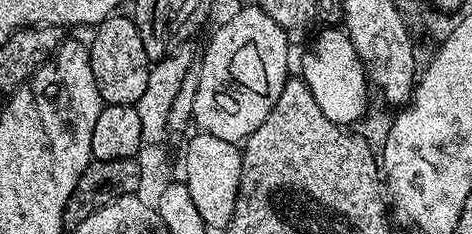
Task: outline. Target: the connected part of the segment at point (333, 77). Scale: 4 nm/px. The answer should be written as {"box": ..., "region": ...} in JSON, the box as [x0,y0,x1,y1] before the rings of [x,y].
{"box":[300,25,371,125],"region":[[[329,25],[313,39],[313,44],[301,55],[300,78],[304,79],[311,89],[311,97],[323,109],[323,114],[342,125],[357,125],[369,107],[369,91],[371,84],[365,73],[365,64],[361,62],[359,53],[355,53],[355,45],[351,45],[349,32],[337,25]]]}

